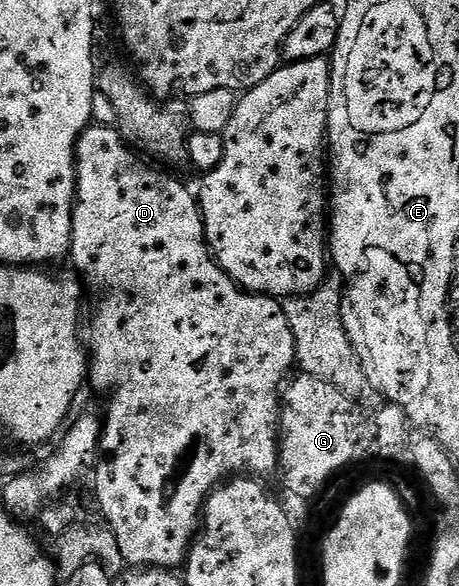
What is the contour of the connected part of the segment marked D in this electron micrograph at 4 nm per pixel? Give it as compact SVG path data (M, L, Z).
M92 124L83 131L75 145L75 207L73 208L73 224L71 225L71 253L69 262L76 266L78 277L88 287L96 286L99 289L99 299L95 302L95 315L91 318L91 335L85 338L85 345L89 351L89 386L101 393L107 394L111 390L111 399L107 402L107 418L102 419L103 435L99 437L99 453L93 467L93 479L95 478L95 498L99 501L99 510L103 513L102 521L110 527L113 536L116 537L117 546L120 549L126 565L131 568L179 568L187 561L187 552L192 542L195 541L201 530L201 511L216 486L228 481L232 476L263 476L259 474L275 474L279 469L279 412L281 409L281 387L288 381L295 360L295 337L293 328L287 319L284 303L278 298L266 294L252 294L250 290L236 284L230 276L224 272L215 261L210 246L207 245L207 233L203 230L203 211L197 201L193 190L190 190L183 182L178 182L171 174L163 170L154 170L147 162L142 162L140 155L131 146L123 141L114 125L105 126Z

